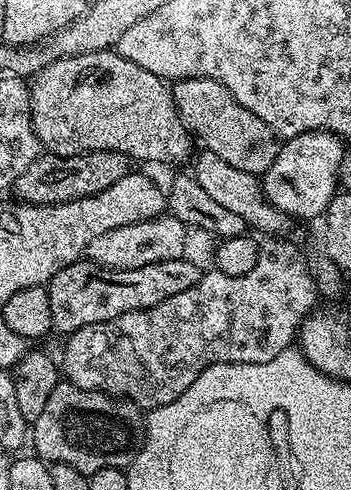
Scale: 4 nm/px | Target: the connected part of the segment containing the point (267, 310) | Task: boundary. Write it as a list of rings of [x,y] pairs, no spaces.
[[[268,237],[260,244],[258,265],[254,265],[254,269],[250,269],[250,273],[246,273],[242,277],[226,277],[226,273],[221,271],[215,269],[205,270],[198,282],[192,285],[190,289],[186,289],[183,293],[176,293],[174,297],[168,297],[166,301],[160,301],[158,305],[154,305],[150,309],[138,309],[134,313],[122,313],[122,317],[114,317],[110,321],[102,321],[95,325],[86,325],[82,329],[72,332],[71,335],[67,336],[65,342],[68,344],[64,347],[62,375],[67,382],[78,385],[78,389],[101,391],[111,395],[113,399],[129,399],[131,403],[137,403],[142,409],[170,405],[170,401],[182,397],[182,393],[186,393],[186,389],[190,389],[190,385],[194,385],[194,381],[207,367],[213,367],[219,363],[265,363],[266,361],[274,361],[274,357],[278,357],[278,353],[282,353],[287,347],[293,346],[297,342],[301,325],[317,306],[316,299],[318,300],[318,292],[314,271],[310,263],[308,267],[303,253],[300,252],[299,245],[291,243],[288,237]]]

